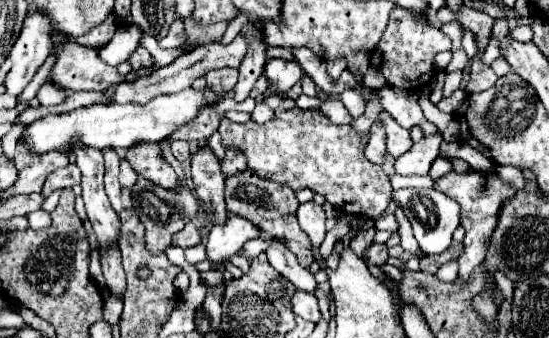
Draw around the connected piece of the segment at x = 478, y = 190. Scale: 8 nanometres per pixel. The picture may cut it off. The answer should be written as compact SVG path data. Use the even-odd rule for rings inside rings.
M471 170L469 174L455 174L449 172L447 176L435 180L435 190L447 194L449 198L453 198L455 202L461 204L461 226L465 228L465 252L459 256L459 274L455 282L461 282L461 286L467 286L471 272L483 262L485 258L485 242L489 238L489 234L493 234L493 224L497 222L497 210L501 208L501 204L509 198L513 198L515 190L511 186L507 186L503 180L499 180L499 176L495 172L477 172Z

